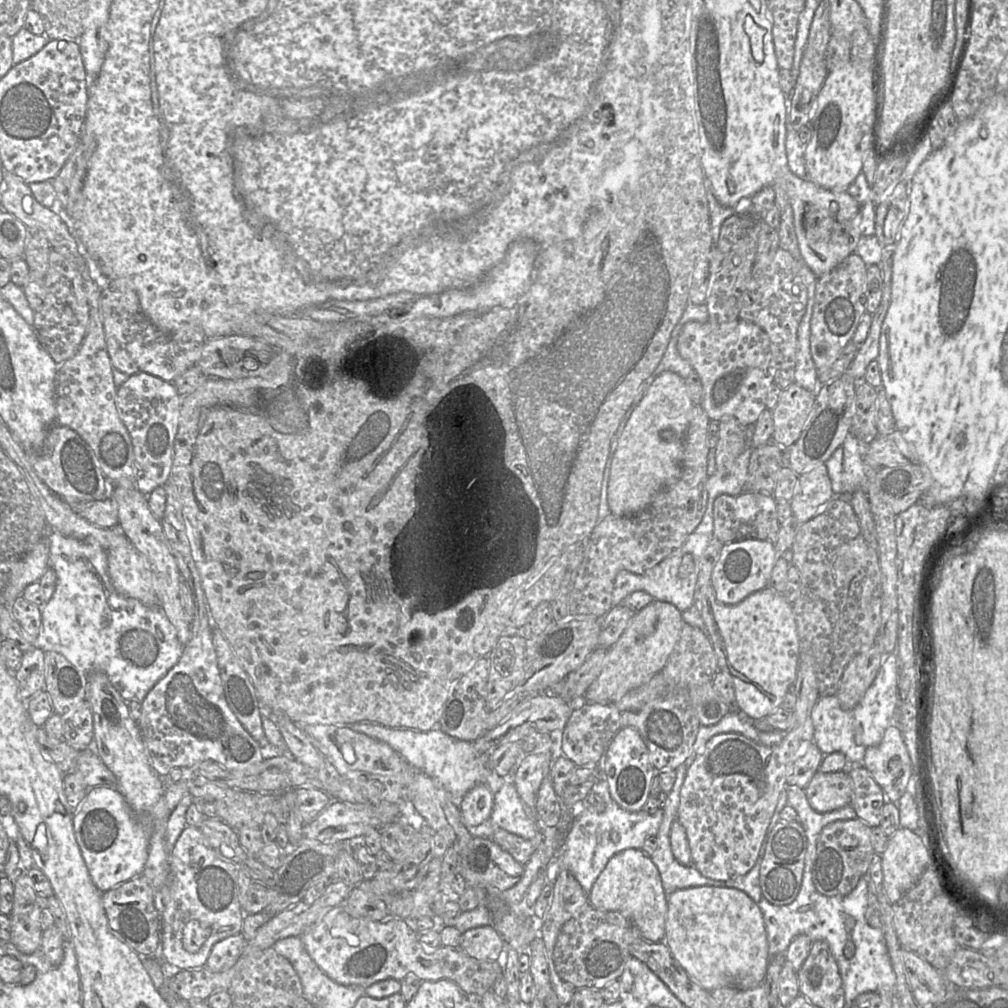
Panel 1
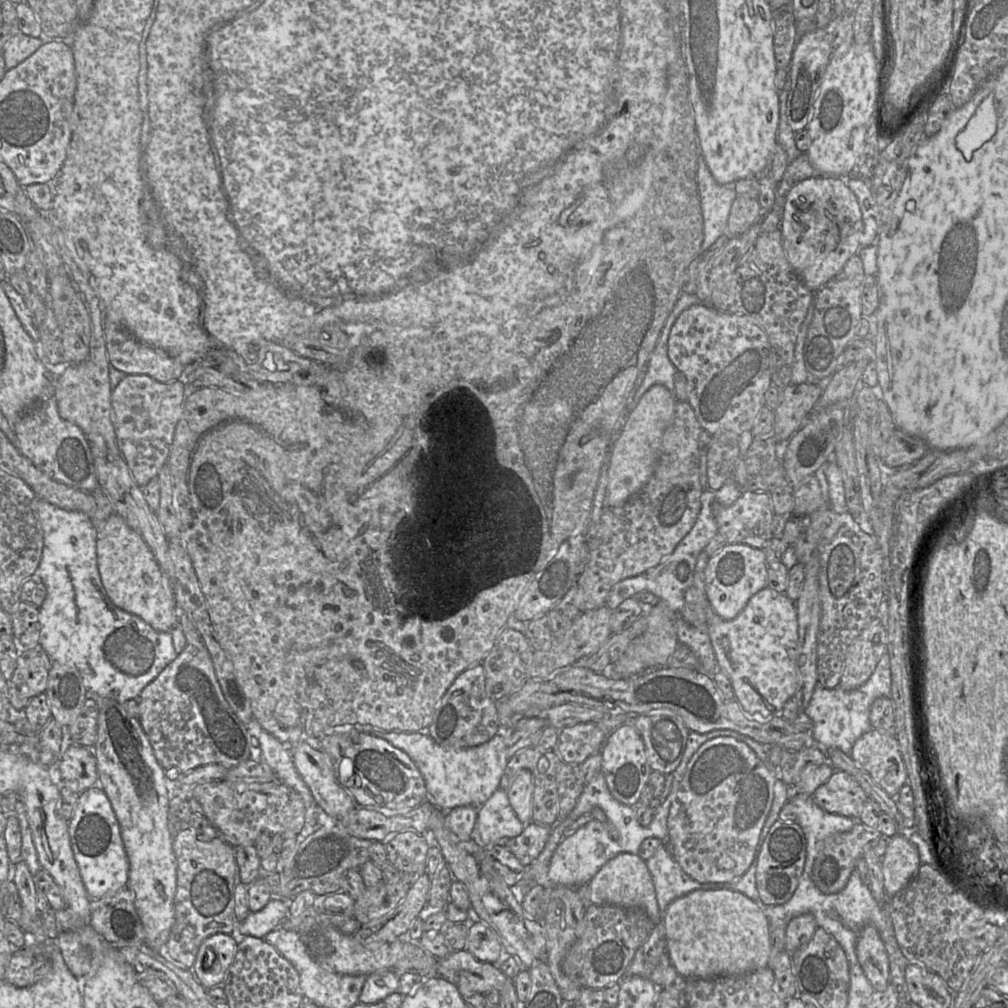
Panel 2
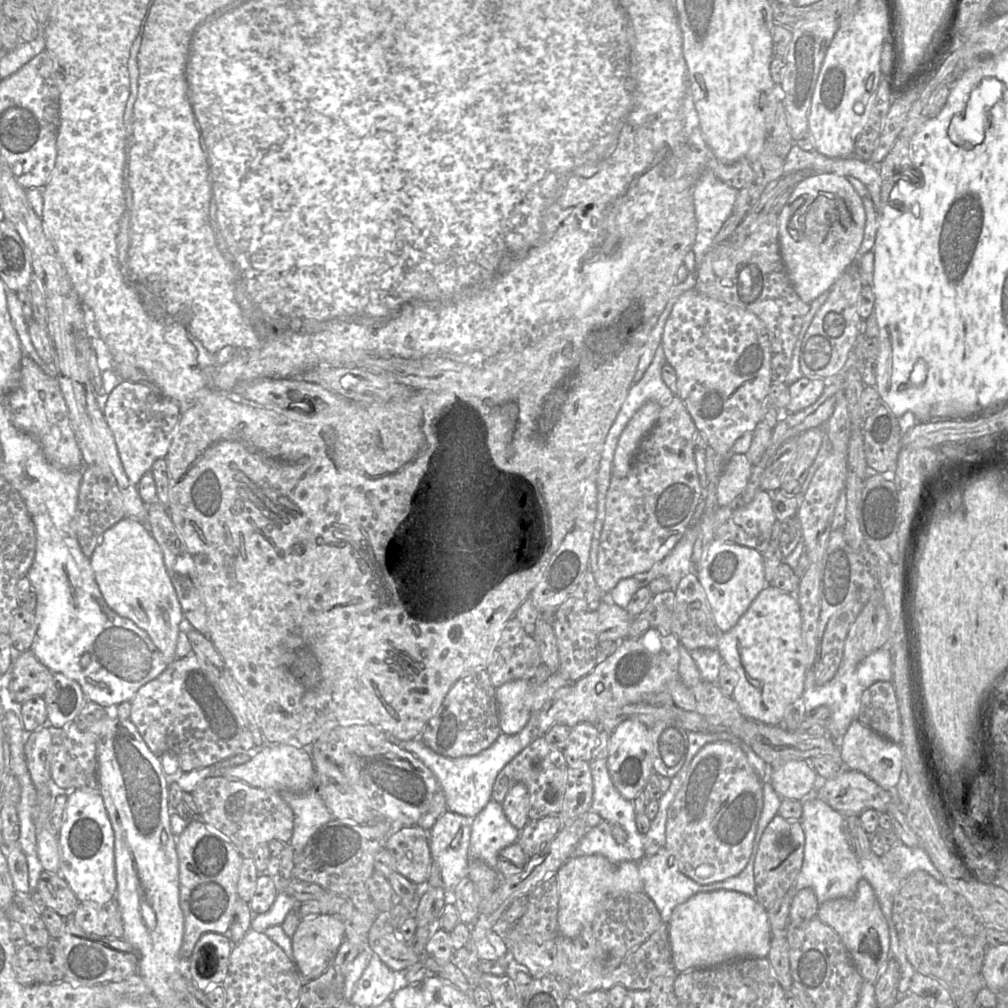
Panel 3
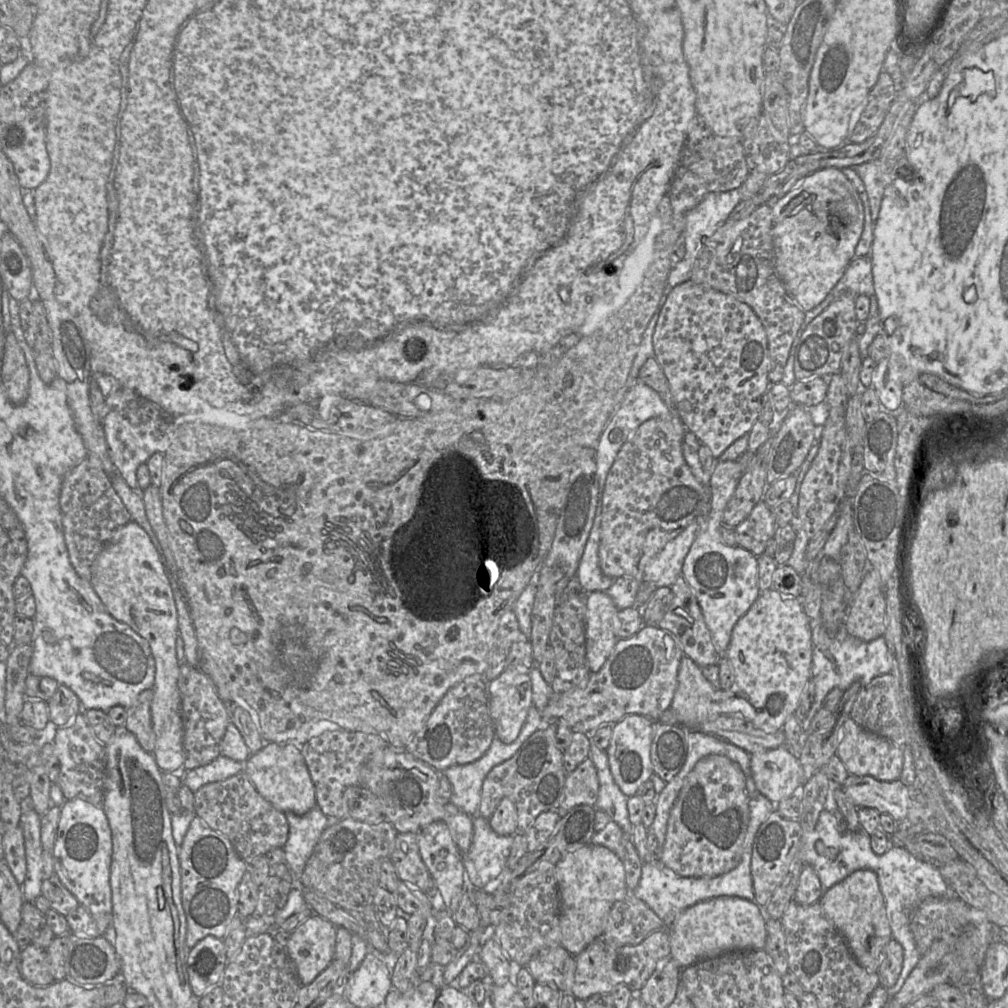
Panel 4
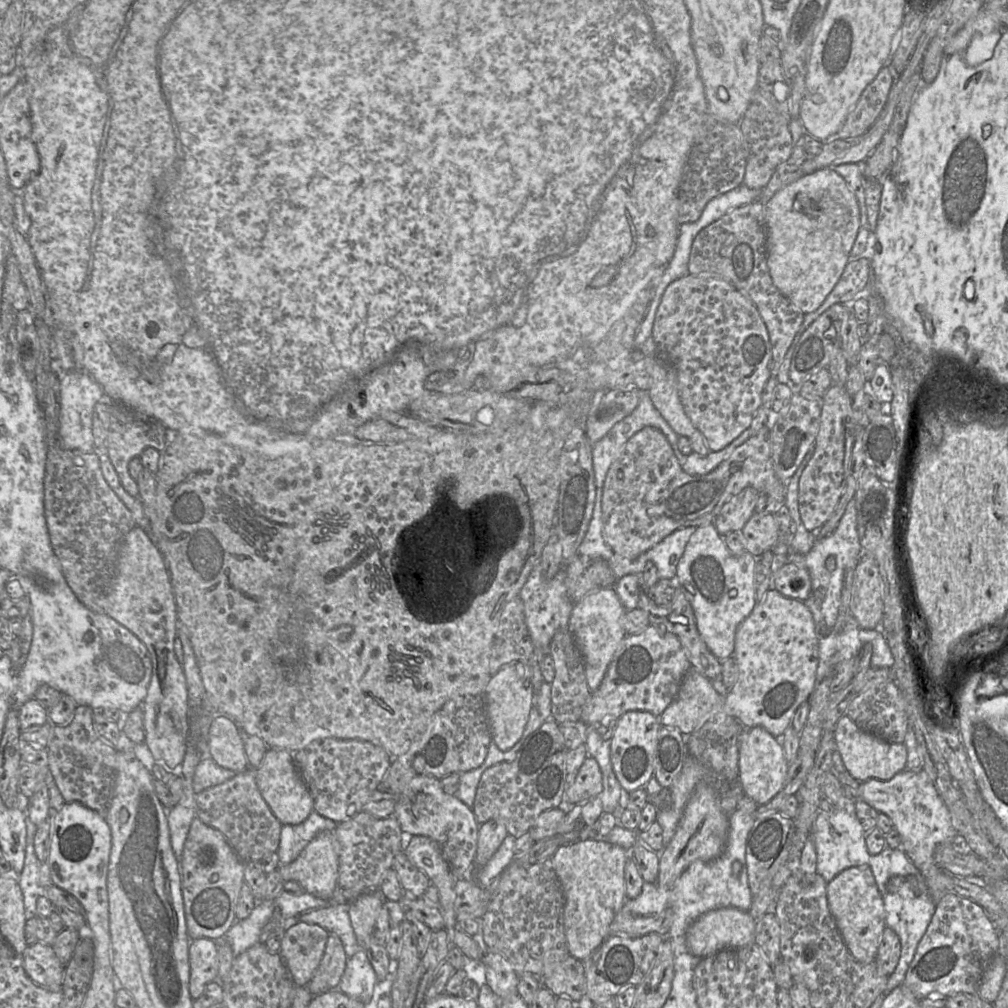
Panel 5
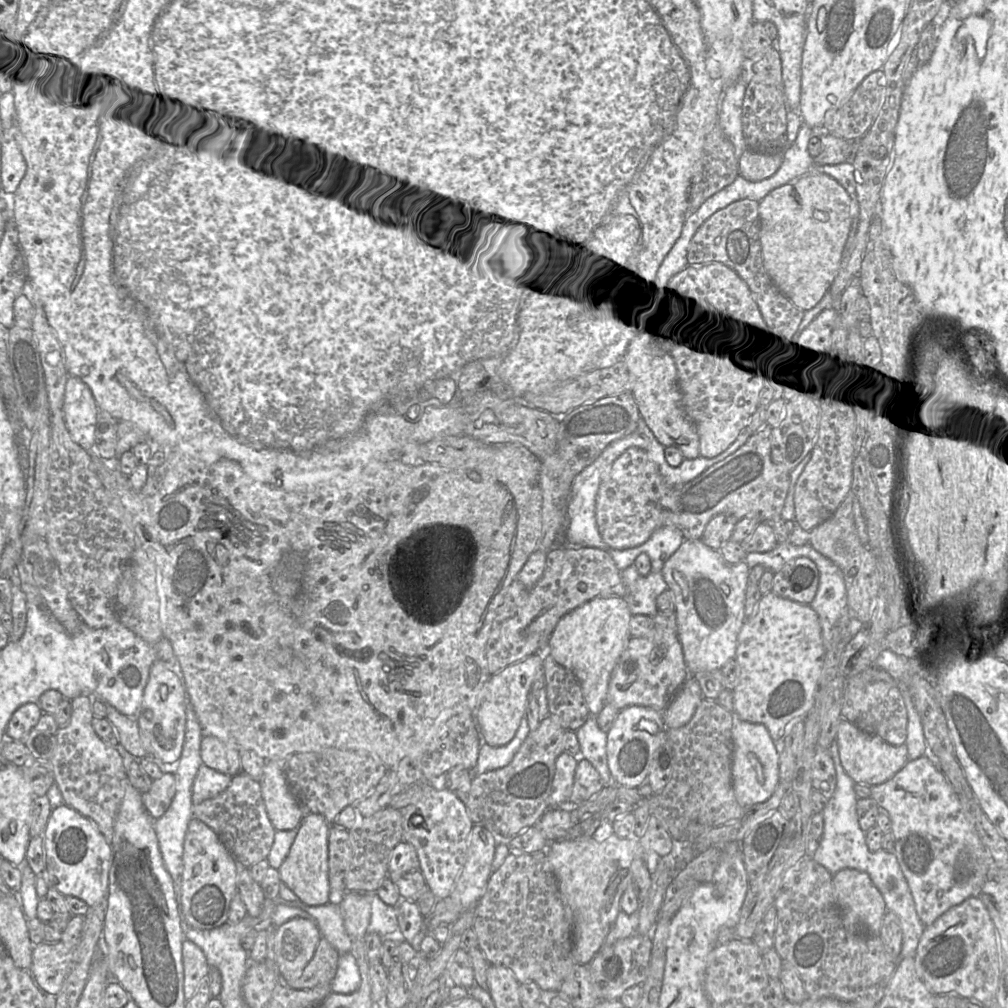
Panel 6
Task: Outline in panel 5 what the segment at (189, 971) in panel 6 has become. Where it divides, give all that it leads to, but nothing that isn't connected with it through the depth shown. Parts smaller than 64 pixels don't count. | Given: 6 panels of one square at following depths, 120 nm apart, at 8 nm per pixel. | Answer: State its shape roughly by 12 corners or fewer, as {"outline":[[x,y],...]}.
{"outline":[[218,942],[189,943],[193,1000],[218,979]]}

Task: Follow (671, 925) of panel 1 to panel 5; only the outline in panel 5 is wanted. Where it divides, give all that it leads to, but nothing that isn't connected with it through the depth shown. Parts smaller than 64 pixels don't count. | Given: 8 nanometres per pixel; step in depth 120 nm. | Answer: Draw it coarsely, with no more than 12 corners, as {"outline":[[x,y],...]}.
{"outline":[[734,907],[710,910],[687,930],[692,955],[755,943],[756,921]]}

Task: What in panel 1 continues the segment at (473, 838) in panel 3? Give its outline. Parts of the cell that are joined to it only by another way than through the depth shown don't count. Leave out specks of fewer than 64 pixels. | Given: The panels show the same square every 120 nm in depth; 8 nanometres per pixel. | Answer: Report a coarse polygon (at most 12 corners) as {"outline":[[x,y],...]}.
{"outline":[[514,783],[494,793],[489,821],[493,826],[543,841],[539,820],[527,816]]}

